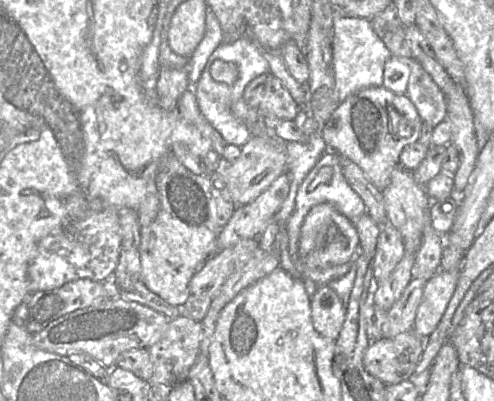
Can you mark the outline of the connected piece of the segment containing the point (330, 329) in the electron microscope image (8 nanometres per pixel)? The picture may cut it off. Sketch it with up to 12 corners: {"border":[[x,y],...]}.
{"border":[[330,285],[316,289],[316,331],[337,340],[347,307]]}

